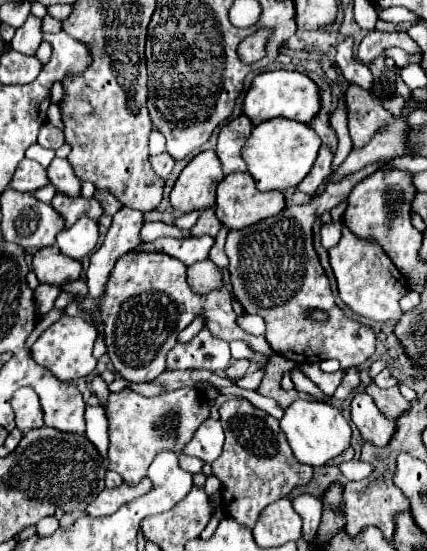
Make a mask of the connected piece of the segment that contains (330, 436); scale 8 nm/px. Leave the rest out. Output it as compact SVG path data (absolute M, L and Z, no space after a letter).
M294 401L286 409L284 417L280 419L280 425L288 437L288 443L294 451L294 457L302 465L322 467L330 459L338 457L342 451L346 451L350 447L352 429L350 429L348 421L344 419L344 415L336 407L322 403L322 401Z

